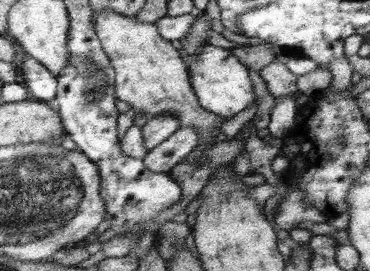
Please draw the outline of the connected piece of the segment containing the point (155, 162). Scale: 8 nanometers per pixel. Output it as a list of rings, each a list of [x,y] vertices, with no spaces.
[[[179,126],[168,139],[150,149],[142,162],[154,171],[169,173],[197,147],[198,142],[199,133],[194,126]]]

